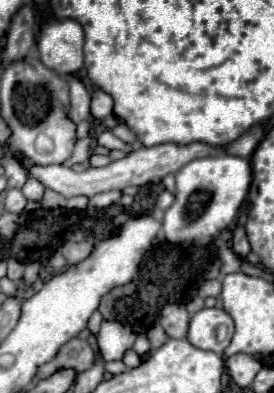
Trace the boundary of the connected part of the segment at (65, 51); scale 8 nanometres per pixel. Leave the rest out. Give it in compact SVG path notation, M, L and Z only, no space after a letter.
M50 20L44 24L38 38L38 52L42 64L54 68L58 74L76 74L84 64L84 30L76 20Z

